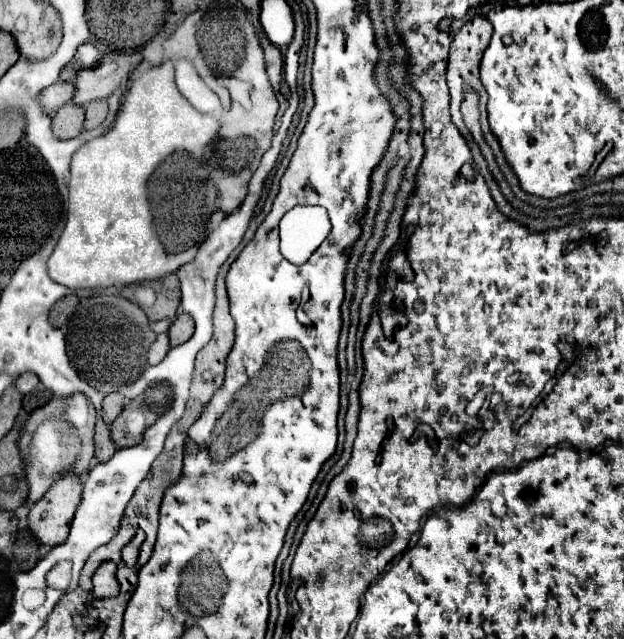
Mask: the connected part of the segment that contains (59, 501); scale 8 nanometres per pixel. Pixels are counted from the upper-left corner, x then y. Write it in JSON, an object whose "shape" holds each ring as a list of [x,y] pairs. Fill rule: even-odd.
{"shape":[[[64,473],[46,493],[38,499],[28,513],[30,531],[46,549],[52,549],[68,537],[70,523],[82,499],[82,481],[72,473]]]}

